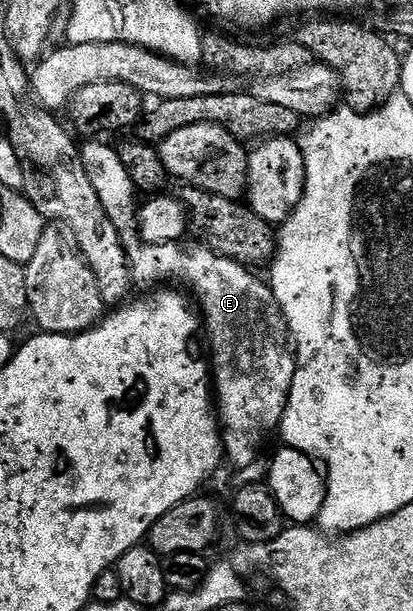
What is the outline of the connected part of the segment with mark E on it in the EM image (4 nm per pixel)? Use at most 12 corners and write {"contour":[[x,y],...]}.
{"contour":[[105,139],[80,146],[134,282],[182,281],[209,328],[224,456],[281,423],[297,359],[252,268],[139,239],[139,190]]}

